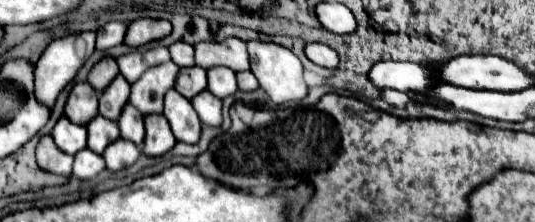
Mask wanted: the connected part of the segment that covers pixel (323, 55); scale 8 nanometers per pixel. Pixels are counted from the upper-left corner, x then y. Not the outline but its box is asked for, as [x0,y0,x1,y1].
[305,43,339,69]

